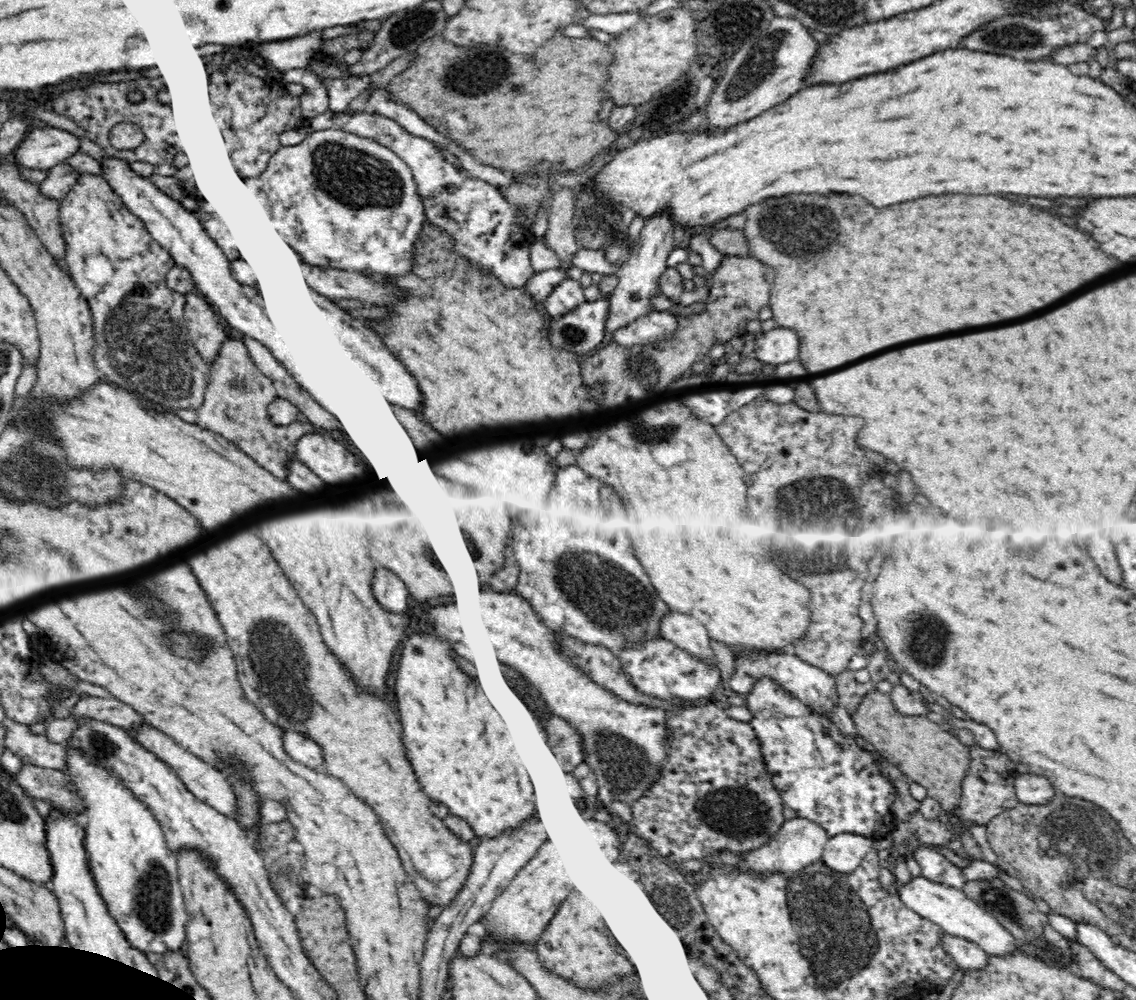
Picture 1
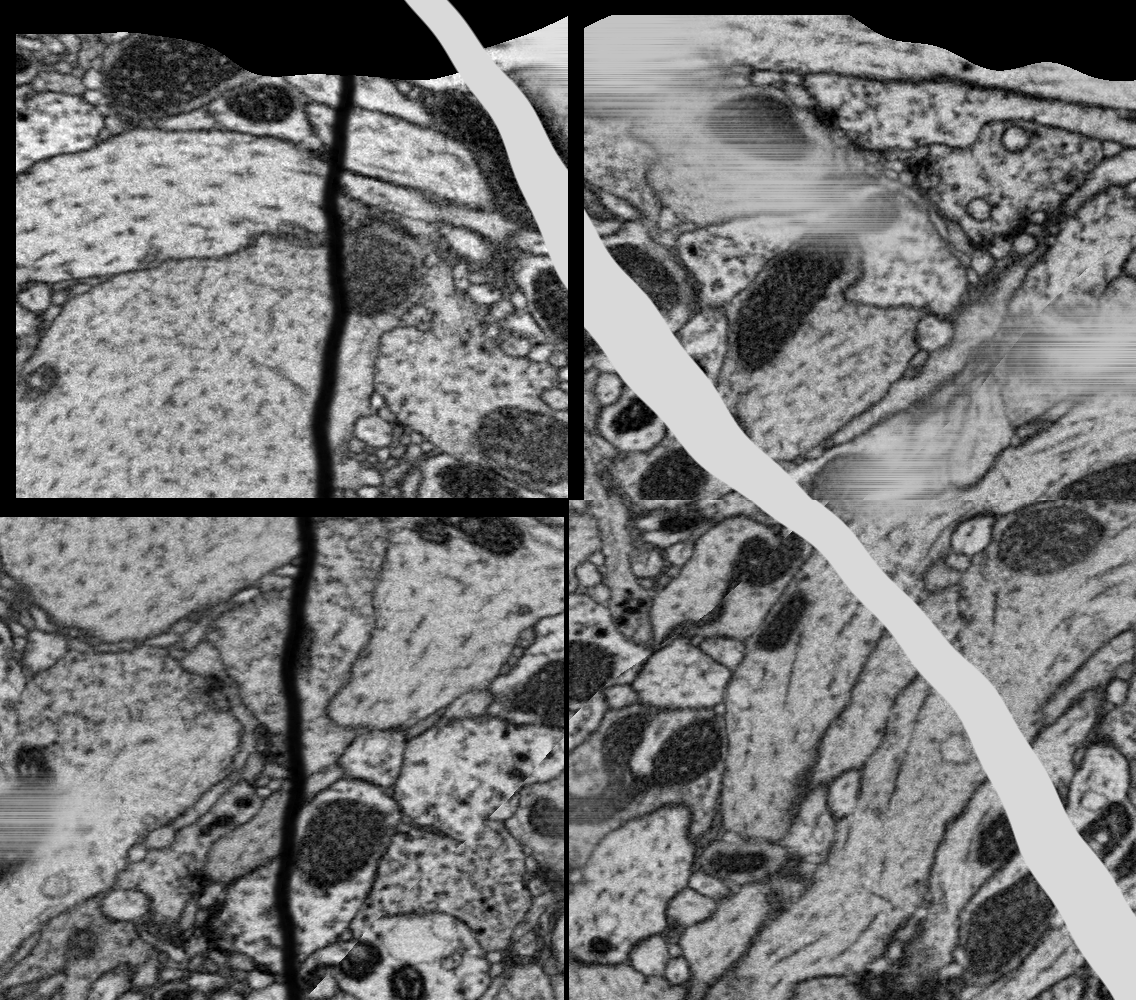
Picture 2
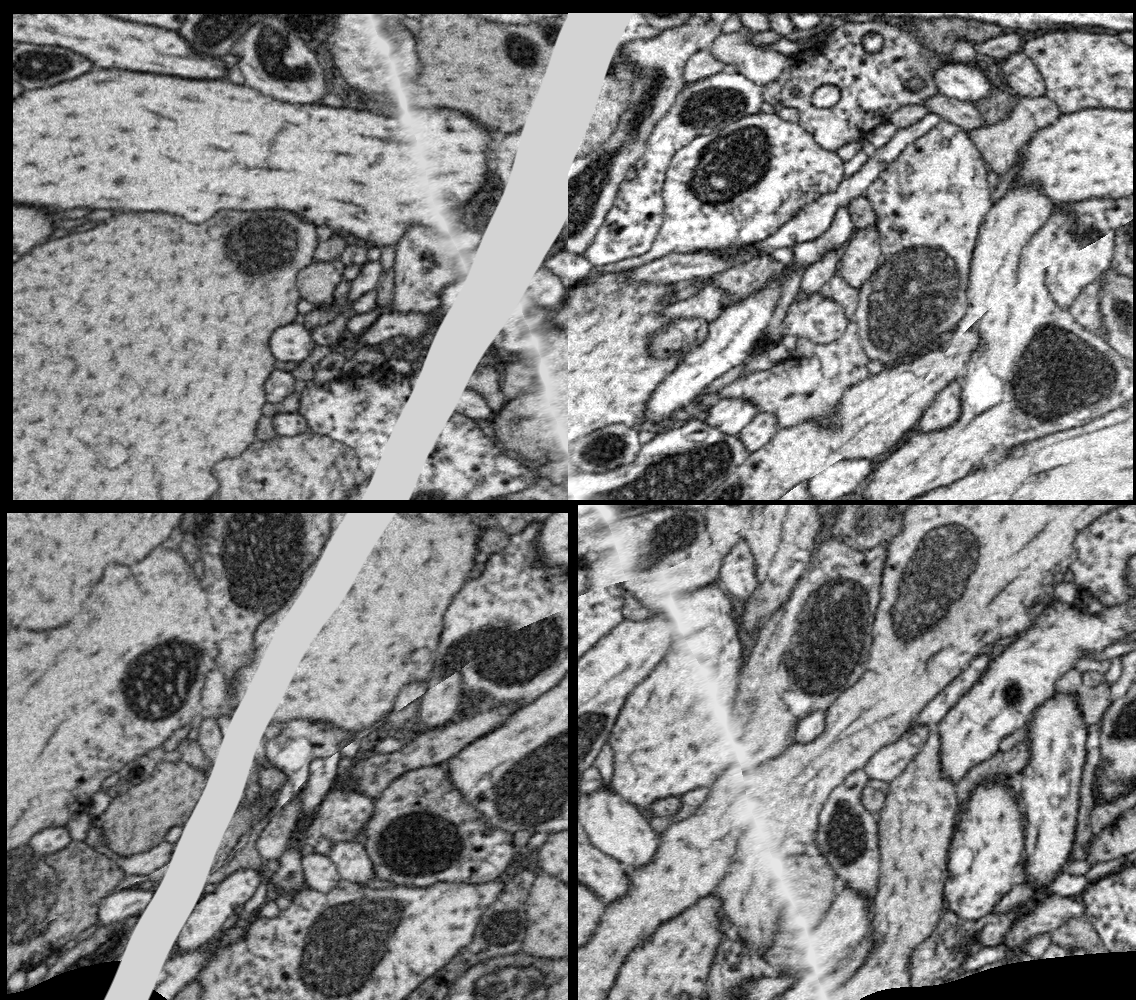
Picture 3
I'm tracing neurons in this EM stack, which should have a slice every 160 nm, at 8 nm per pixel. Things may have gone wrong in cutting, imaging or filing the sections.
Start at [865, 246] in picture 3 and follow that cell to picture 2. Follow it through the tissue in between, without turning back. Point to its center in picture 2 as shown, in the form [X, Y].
[986, 430]

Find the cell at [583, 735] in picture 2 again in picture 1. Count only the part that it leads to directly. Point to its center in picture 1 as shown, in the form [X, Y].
[659, 669]

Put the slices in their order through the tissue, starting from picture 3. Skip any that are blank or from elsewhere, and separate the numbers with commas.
3, 1, 2

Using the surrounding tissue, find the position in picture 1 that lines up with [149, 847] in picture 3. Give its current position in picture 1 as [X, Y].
[944, 809]

